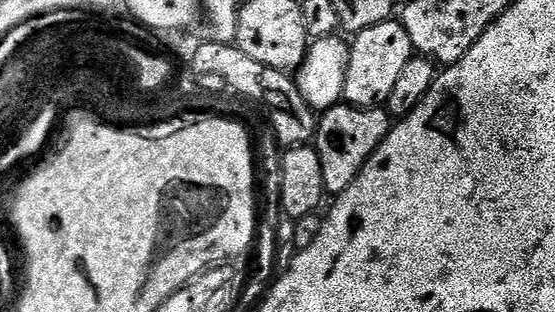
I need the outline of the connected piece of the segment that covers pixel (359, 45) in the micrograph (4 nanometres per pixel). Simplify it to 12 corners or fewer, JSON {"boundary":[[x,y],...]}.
{"boundary":[[401,21],[359,31],[343,99],[385,105],[414,57]]}

